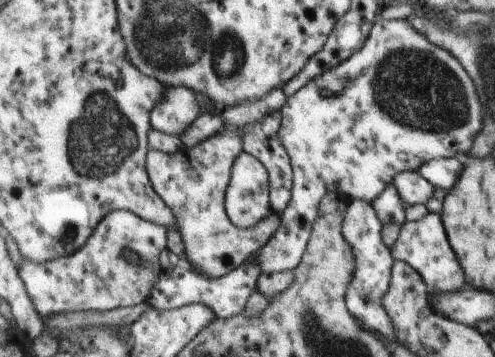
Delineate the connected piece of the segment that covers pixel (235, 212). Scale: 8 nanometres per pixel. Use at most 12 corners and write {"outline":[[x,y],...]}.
{"outline":[[243,152],[232,168],[227,216],[253,230],[271,210],[266,166]]}

